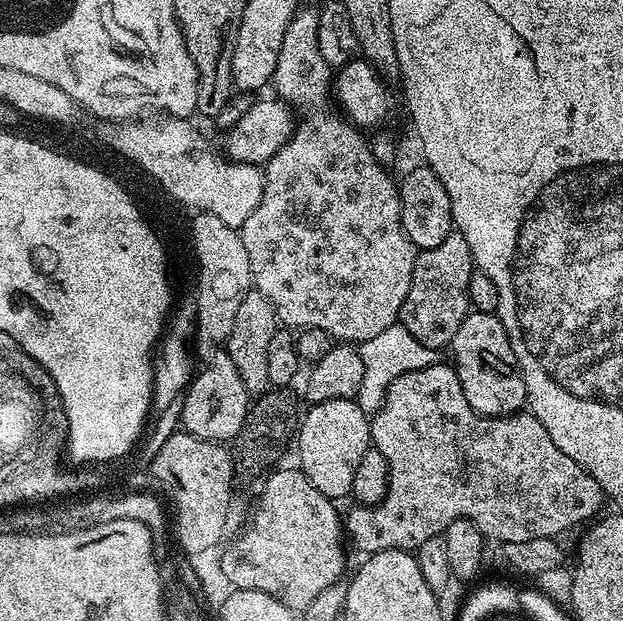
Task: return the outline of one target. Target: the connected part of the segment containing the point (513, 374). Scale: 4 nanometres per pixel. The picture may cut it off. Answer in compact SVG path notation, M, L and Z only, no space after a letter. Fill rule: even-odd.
M468 311L467 317L457 326L457 334L453 334L453 342L449 352L455 355L453 367L459 375L461 390L465 390L465 398L469 406L481 416L514 416L527 404L527 387L525 378L519 369L517 354L513 354L513 346L509 342L509 334L494 312Z

